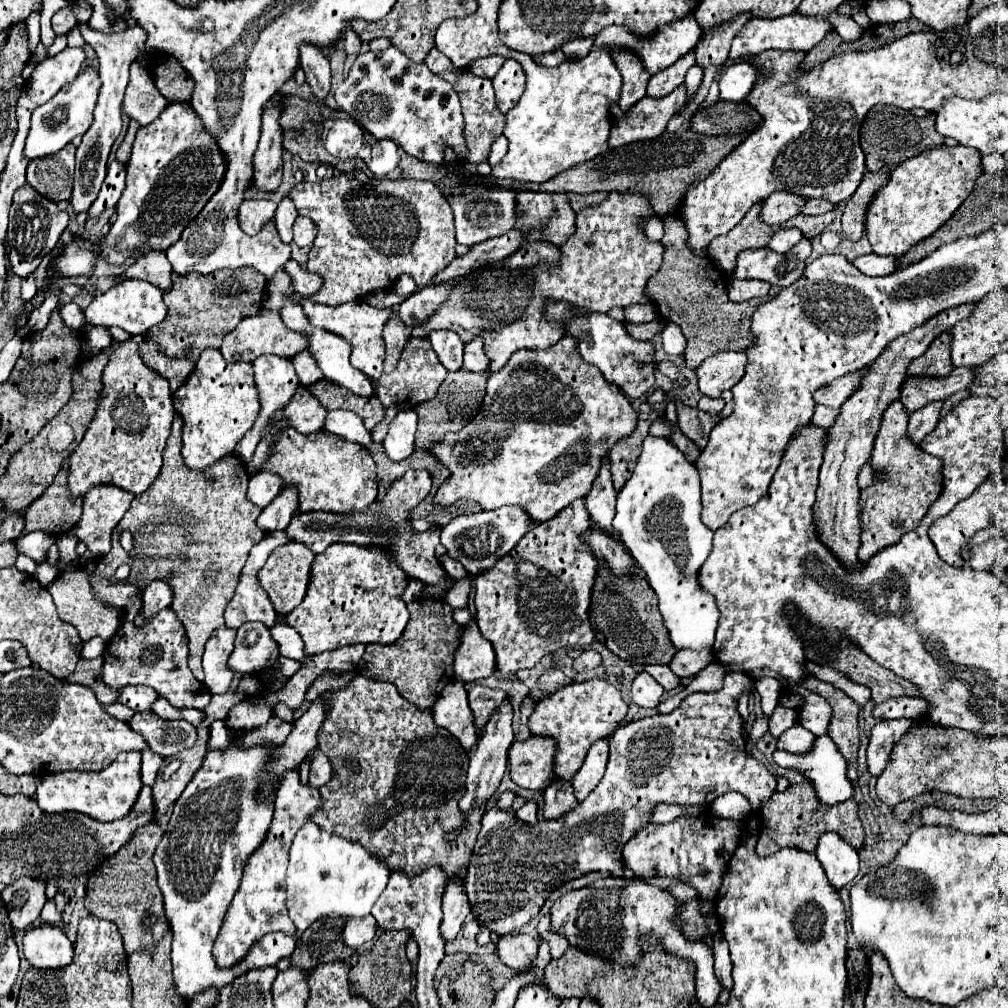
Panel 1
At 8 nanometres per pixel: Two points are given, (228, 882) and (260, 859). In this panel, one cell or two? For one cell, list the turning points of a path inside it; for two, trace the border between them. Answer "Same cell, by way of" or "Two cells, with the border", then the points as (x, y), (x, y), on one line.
Two cells, with the border (271, 821), (266, 838), (263, 838), (262, 844), (246, 861), (241, 883), (235, 892), (234, 898), (231, 900), (230, 906), (227, 908), (223, 922)

